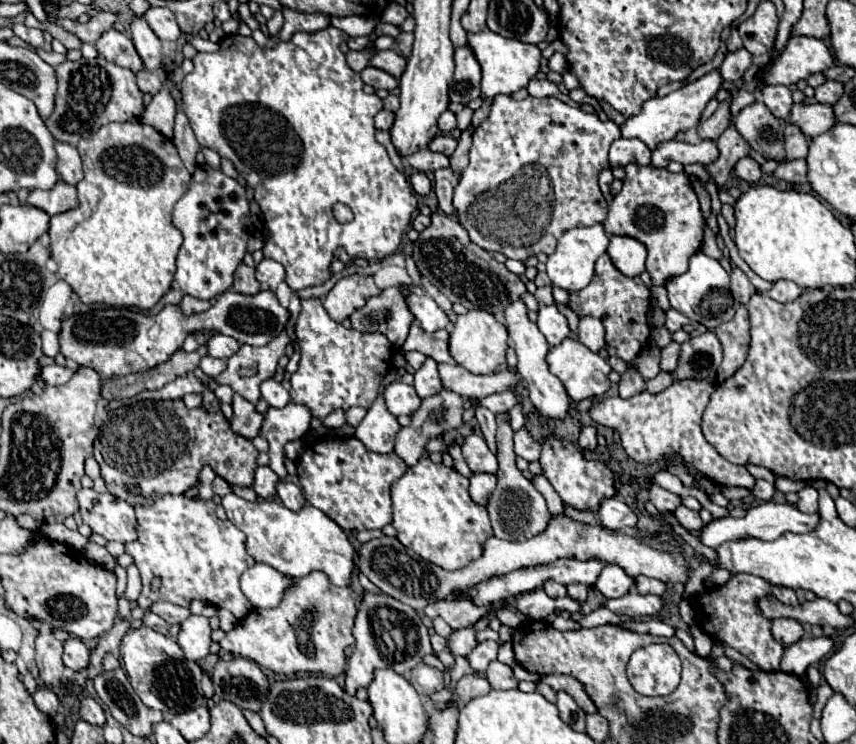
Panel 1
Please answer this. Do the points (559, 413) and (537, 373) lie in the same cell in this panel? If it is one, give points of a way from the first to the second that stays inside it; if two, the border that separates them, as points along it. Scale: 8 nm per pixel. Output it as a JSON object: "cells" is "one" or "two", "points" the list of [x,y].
{"cells":"one","points":[[549,393]]}

